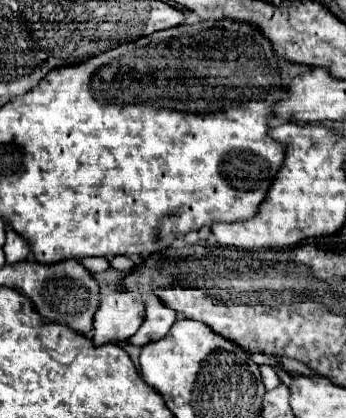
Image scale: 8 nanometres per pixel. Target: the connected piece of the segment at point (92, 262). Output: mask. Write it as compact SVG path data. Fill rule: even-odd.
M87 257L80 259L79 262L92 273L100 273L110 267L109 261L103 257Z

